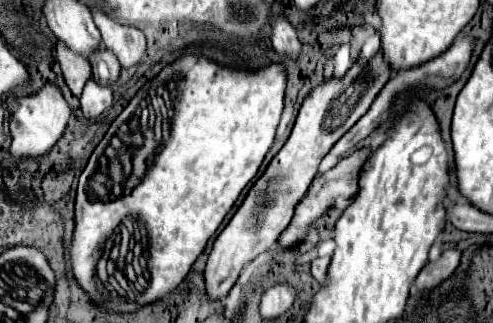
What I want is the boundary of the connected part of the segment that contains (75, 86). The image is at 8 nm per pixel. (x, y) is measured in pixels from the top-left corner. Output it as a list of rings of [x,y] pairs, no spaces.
[[[57,43],[57,59],[61,63],[61,71],[63,71],[65,83],[69,85],[71,93],[75,97],[81,97],[81,89],[85,87],[85,81],[93,77],[89,61],[81,55],[69,53],[69,49],[63,43]]]

